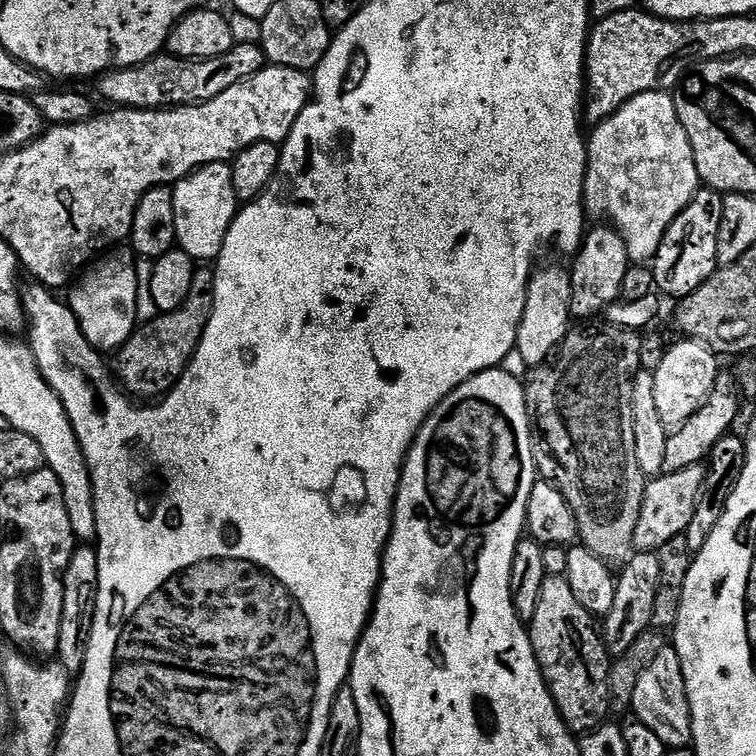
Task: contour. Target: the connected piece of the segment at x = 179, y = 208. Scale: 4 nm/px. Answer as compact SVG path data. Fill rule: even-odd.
M231 163L207 164L184 176L172 188L176 243L197 262L212 262L219 256L228 228L238 211Z

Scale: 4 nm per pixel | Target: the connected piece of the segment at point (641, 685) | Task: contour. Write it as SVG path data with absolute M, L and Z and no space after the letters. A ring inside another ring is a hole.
M665 646L662 654L658 654L650 666L646 666L642 678L638 678L638 686L634 686L631 711L635 719L646 722L646 726L650 726L650 730L662 738L669 750L686 748L693 743L690 702L686 694L686 682L682 678L682 662L675 647Z

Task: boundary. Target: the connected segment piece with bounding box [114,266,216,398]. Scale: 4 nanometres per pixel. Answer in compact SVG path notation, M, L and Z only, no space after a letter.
M208 266L197 267L192 293L184 305L173 312L157 315L155 320L137 327L127 344L119 348L114 359L120 365L114 368L114 376L125 393L141 392L144 396L152 396L148 398L160 398L172 391L198 350L206 322L210 322L215 285L215 271Z

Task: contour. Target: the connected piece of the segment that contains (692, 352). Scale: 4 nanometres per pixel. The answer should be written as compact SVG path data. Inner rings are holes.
M687 338L677 339L677 344L667 349L662 358L662 366L658 366L658 370L652 373L654 378L654 403L658 405L658 418L662 418L662 426L669 430L681 428L690 418L690 414L694 414L706 402L706 398L710 398L710 394L716 385L716 378L722 371L721 361L715 352L710 351L708 347L699 340L690 340Z

